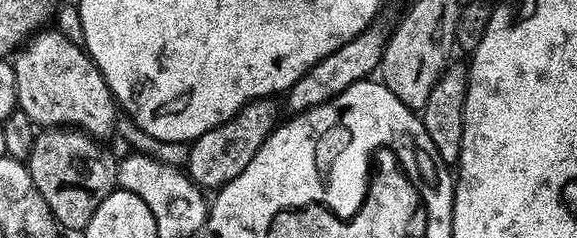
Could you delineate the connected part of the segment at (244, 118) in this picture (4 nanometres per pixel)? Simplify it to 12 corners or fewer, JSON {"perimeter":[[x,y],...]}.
{"perimeter":[[269,98],[244,104],[192,141],[189,179],[216,190],[278,123]]}

